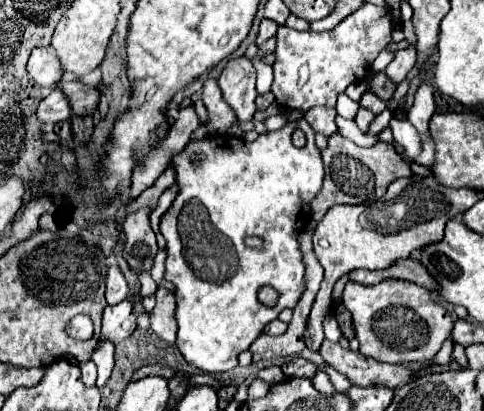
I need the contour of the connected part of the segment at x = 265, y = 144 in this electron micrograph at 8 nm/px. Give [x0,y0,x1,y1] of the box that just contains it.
[159,119,323,373]

